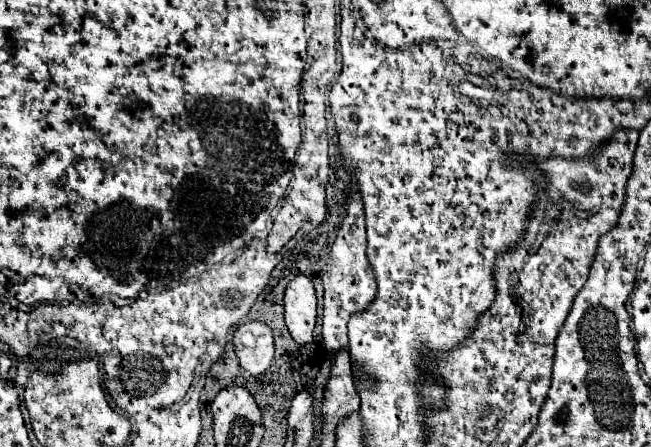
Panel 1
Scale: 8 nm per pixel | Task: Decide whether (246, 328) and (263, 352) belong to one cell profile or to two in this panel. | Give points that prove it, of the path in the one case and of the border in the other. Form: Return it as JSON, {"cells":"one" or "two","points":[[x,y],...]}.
{"cells":"one","points":[[268,332],[266,340]]}

